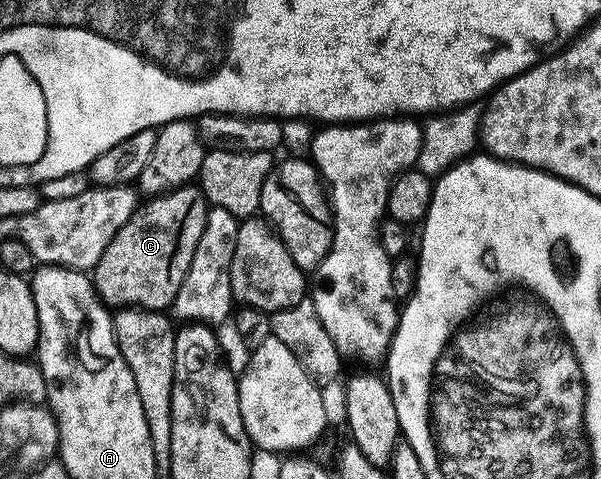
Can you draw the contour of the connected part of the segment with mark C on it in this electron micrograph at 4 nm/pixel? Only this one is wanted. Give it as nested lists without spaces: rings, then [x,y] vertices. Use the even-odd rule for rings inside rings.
[[[195,183],[144,200],[95,264],[95,292],[104,305],[170,310],[177,291],[181,291],[181,283],[185,283],[185,275],[189,275],[193,251],[197,251],[197,243],[201,243],[208,208],[207,196]]]

